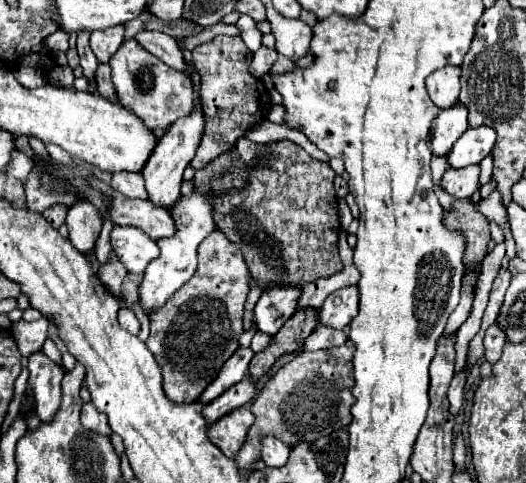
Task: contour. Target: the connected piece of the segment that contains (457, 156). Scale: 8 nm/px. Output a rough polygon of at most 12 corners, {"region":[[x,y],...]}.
{"region":[[465,130],[447,154],[449,168],[479,164],[491,152],[495,130]]}

